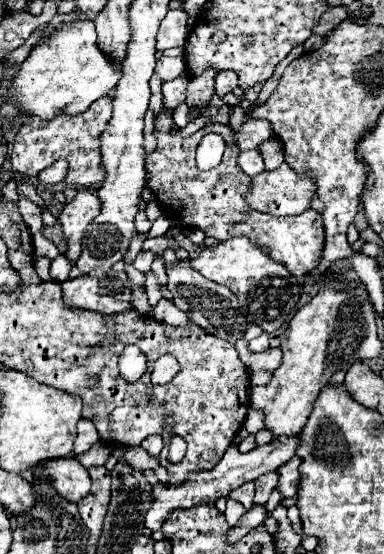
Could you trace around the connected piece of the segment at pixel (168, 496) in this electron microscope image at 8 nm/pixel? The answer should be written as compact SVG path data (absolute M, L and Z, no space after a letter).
M289 436L289 440L271 440L269 444L257 446L255 450L251 450L247 454L241 454L239 446L231 444L231 448L225 452L225 456L219 460L219 464L213 470L191 472L189 478L179 486L157 484L153 488L153 506L145 514L145 526L151 528L153 532L158 531L161 529L163 520L175 508L191 508L191 506L197 506L201 502L209 502L209 500L217 500L219 496L227 496L229 490L233 490L233 488L237 488L249 480L257 480L265 472L281 468L281 464L285 464L285 460L291 460L295 456L297 448L299 448L299 440L293 440L293 436Z

